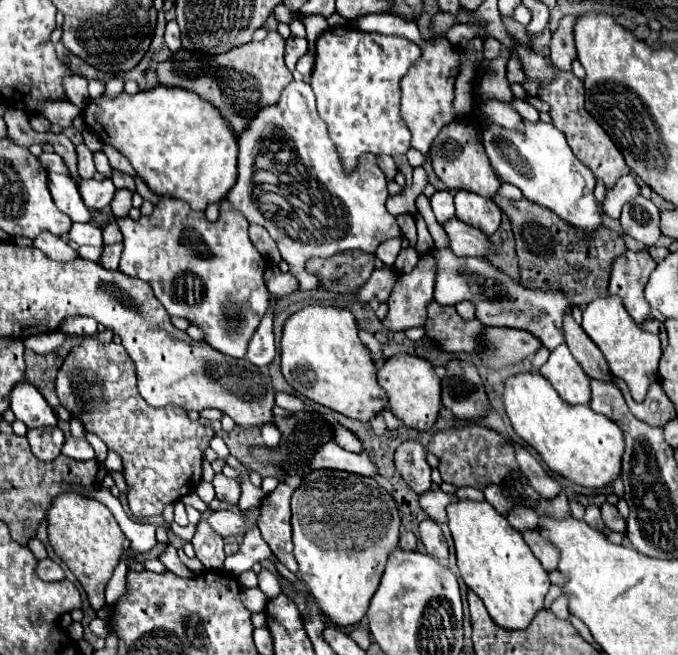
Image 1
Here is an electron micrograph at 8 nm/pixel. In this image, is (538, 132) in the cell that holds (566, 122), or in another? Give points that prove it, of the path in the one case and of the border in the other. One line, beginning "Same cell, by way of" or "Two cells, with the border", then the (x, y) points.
Two cells, with the border (551, 123), (566, 136), (566, 141), (574, 155), (582, 163), (585, 163), (586, 167), (592, 170), (597, 180)

